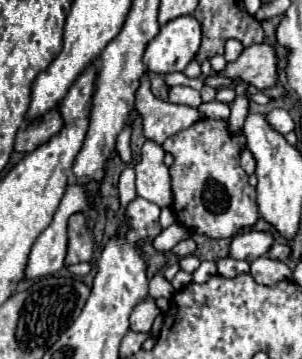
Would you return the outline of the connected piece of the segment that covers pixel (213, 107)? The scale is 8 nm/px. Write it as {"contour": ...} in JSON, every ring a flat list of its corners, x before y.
{"contour":[[204,102,204,104,200,104,198,110,212,120,226,120,230,116,228,104,222,104,222,102]]}

